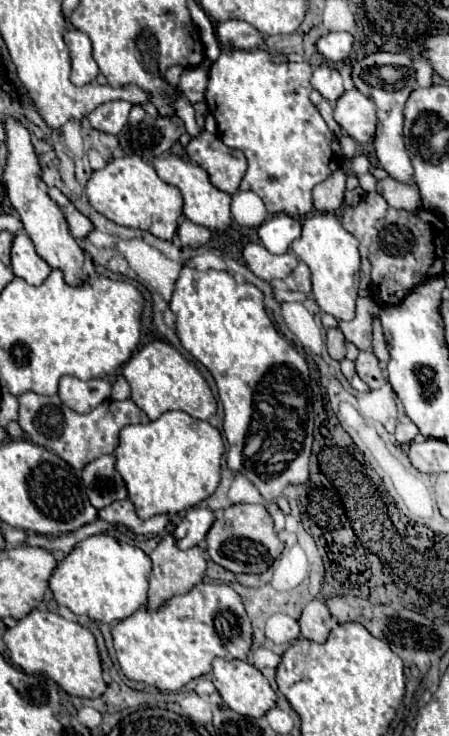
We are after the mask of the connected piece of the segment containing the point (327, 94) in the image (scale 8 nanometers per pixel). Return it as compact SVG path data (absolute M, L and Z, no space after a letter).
M324 63L324 65L320 65L320 67L314 69L310 83L312 83L312 87L316 91L320 91L324 95L324 99L332 107L336 107L338 97L344 93L344 85L342 85L340 73L336 69L332 69L328 63Z

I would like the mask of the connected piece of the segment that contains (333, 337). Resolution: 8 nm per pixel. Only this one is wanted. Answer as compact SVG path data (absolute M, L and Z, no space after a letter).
M328 329L326 347L328 347L328 353L330 353L332 359L336 359L336 361L344 359L344 355L346 355L346 339L340 333L340 329Z

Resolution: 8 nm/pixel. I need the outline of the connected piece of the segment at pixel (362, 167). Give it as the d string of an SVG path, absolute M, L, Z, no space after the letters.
M356 155L356 157L352 159L350 169L352 169L352 173L356 173L356 175L368 173L368 171L370 171L370 161L368 161L368 157L366 157L366 155Z

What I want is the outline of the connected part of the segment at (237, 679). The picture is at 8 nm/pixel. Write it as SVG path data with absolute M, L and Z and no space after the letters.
M214 659L214 671L212 671L212 681L218 689L218 693L222 695L224 703L244 715L244 717L262 717L266 715L272 707L276 707L276 693L272 691L270 683L266 681L266 677L248 661L224 661L224 659Z

